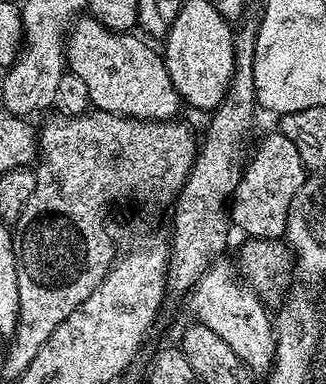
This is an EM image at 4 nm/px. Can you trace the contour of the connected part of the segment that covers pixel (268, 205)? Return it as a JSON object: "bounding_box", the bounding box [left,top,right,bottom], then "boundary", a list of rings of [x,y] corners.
{"bounding_box":[229,132,309,239],"boundary":[[[272,132],[256,148],[255,155],[249,158],[242,167],[239,183],[229,203],[231,225],[236,231],[244,230],[248,239],[282,239],[287,233],[289,204],[293,204],[293,196],[297,196],[297,188],[301,188],[309,171],[297,153],[293,140],[278,132]]]}

